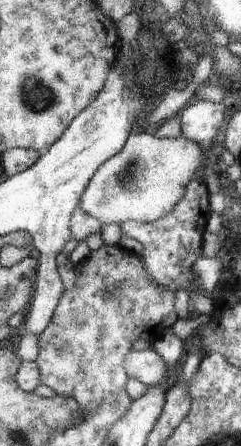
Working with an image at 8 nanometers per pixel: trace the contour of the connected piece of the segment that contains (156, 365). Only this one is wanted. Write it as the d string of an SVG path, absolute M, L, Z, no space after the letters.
M129 349L123 358L123 369L128 378L133 377L149 387L168 379L165 363L151 350Z

